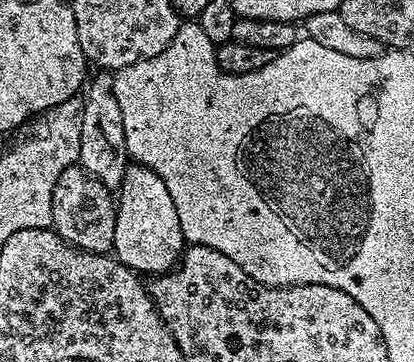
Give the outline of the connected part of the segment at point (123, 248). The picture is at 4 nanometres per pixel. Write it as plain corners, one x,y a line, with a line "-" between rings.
133,163
125,170
121,188
115,197
117,222
112,252
138,275
160,275
170,272
180,262
187,242
179,227
179,213
167,191
167,183
154,169

